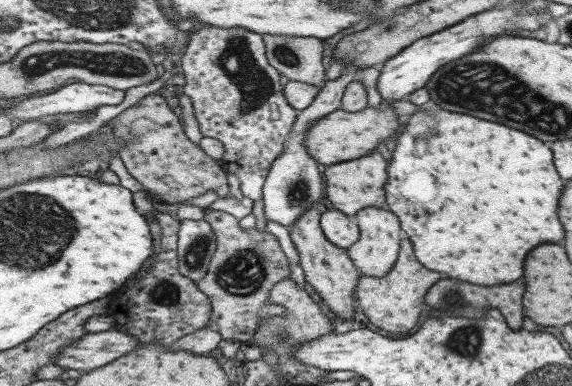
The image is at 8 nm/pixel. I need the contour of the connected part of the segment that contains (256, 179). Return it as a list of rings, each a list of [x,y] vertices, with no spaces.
[[[211,24],[199,26],[194,32],[182,57],[185,76],[184,94],[192,102],[194,114],[201,134],[217,138],[224,143],[226,152],[220,159],[225,170],[237,176],[243,196],[253,201],[263,200],[264,187],[272,165],[285,151],[285,144],[295,126],[295,107],[288,103],[282,74],[272,66],[266,54],[266,44],[262,34],[238,26],[237,28],[218,28]]]

